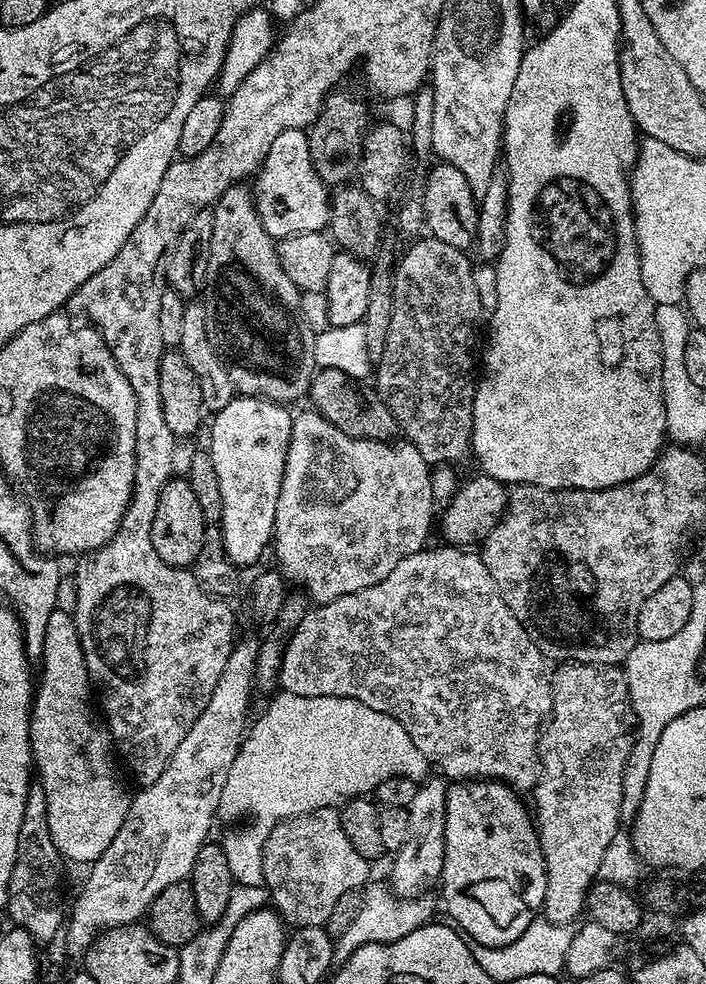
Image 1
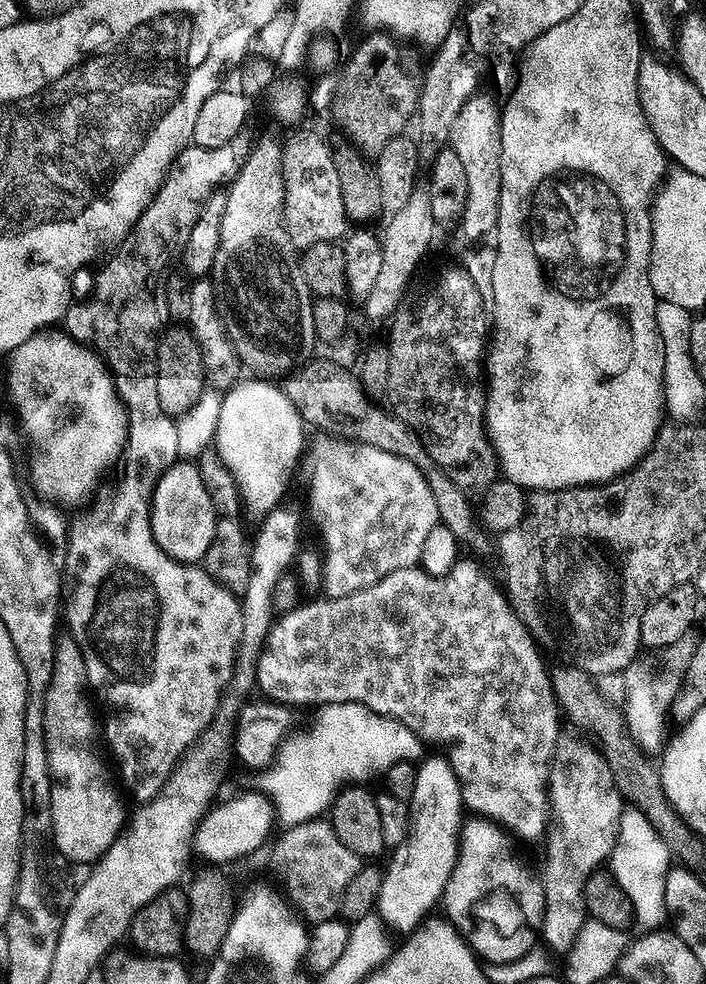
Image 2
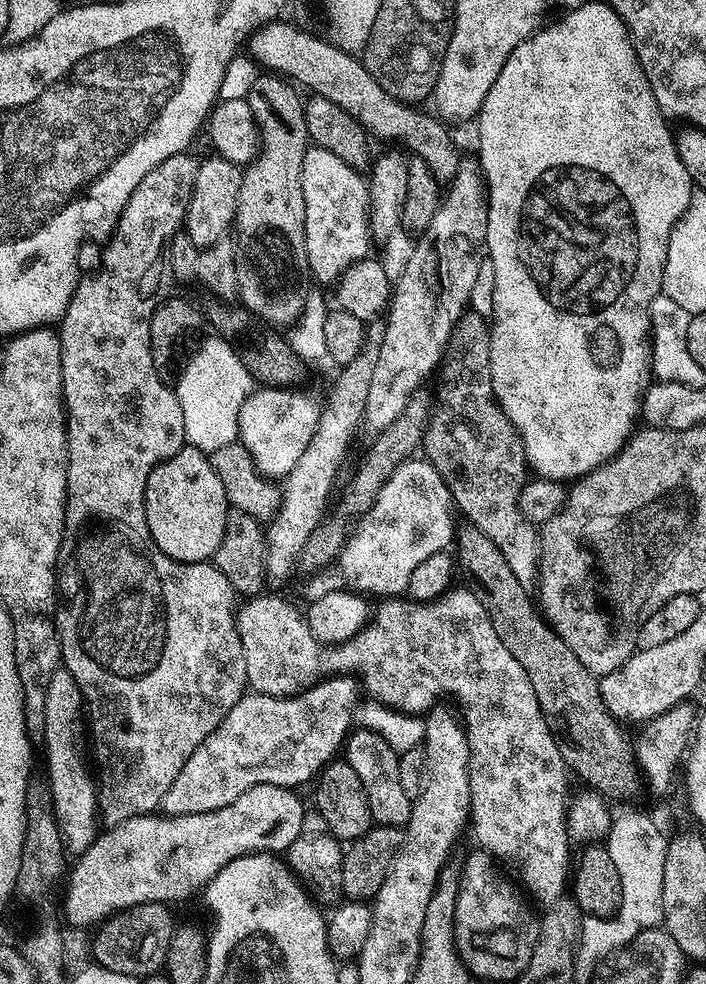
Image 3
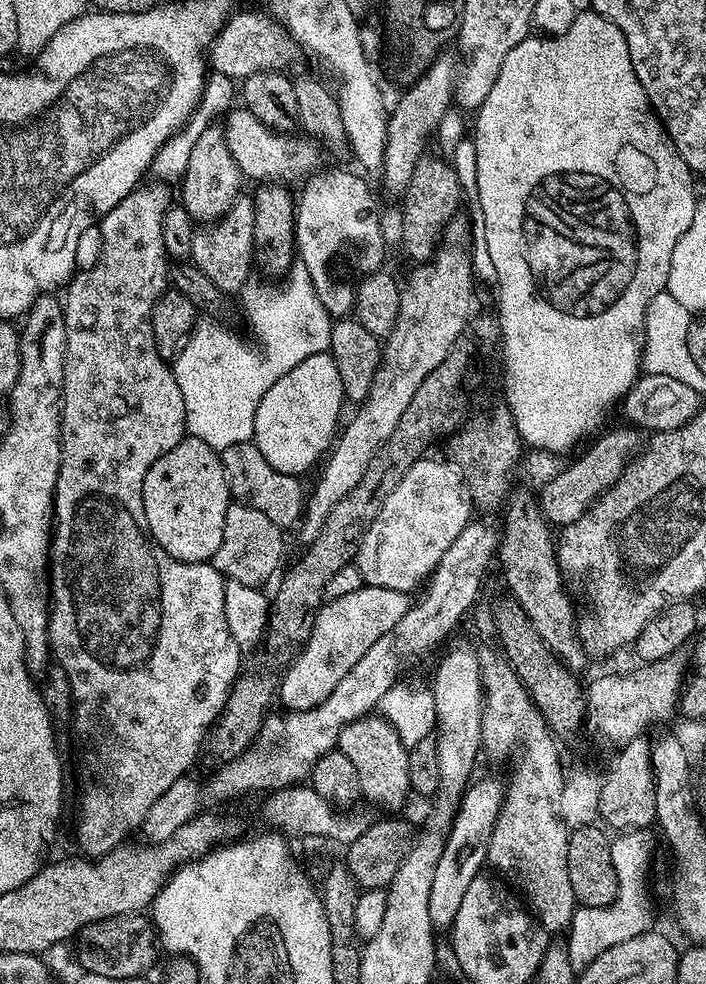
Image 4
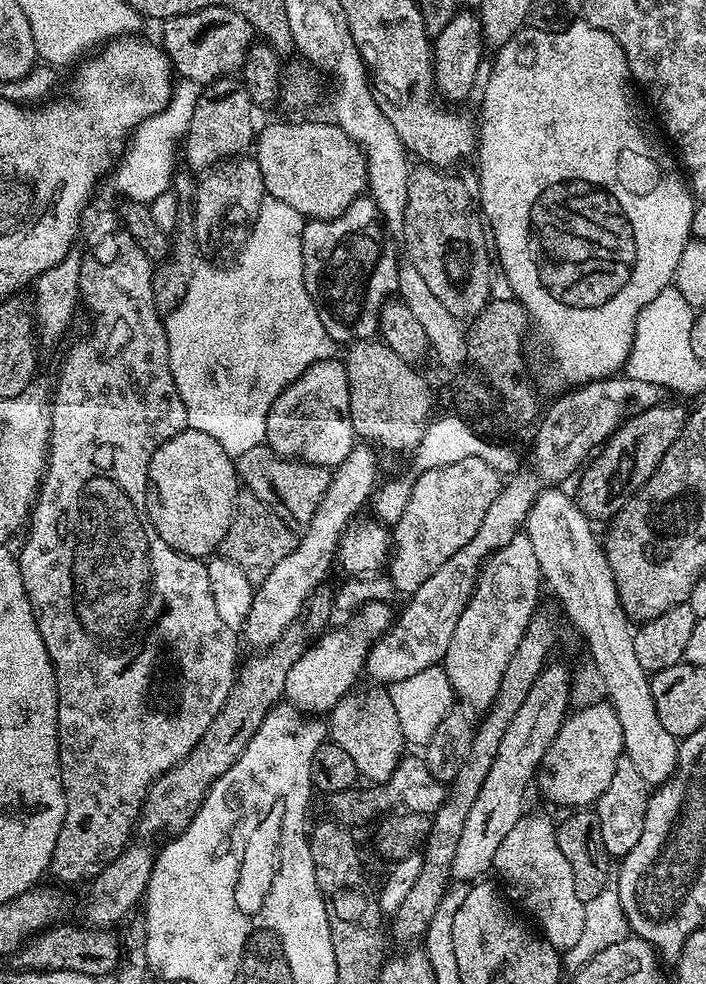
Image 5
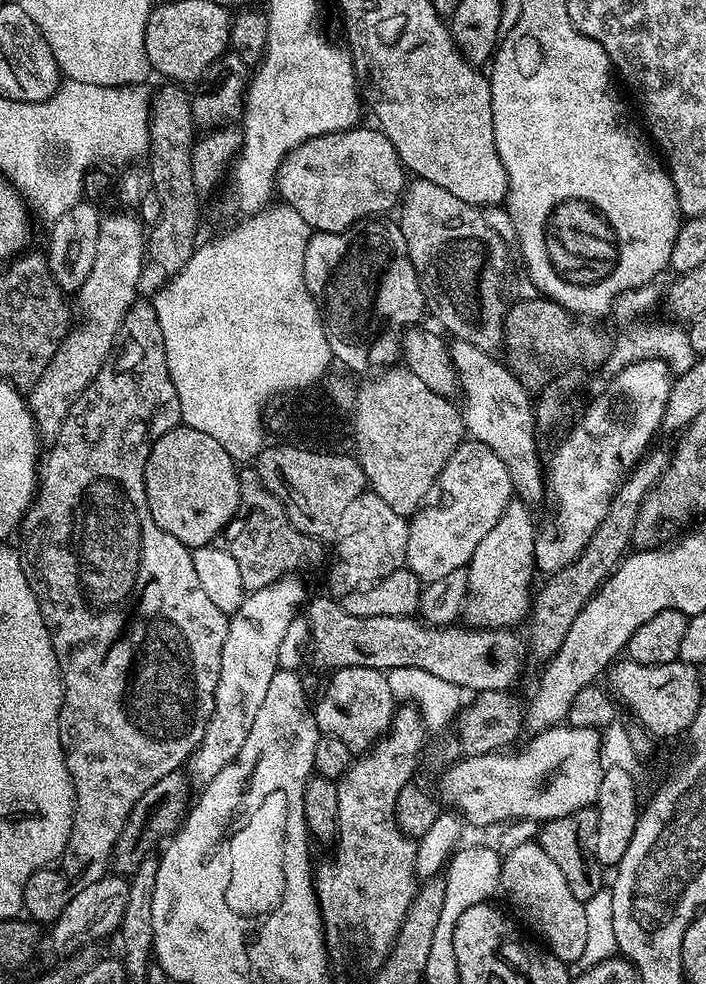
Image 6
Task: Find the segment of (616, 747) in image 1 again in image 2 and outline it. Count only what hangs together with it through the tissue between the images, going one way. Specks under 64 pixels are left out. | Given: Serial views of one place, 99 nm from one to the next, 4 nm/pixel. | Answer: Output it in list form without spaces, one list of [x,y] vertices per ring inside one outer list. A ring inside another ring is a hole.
[[[572,744],[560,776],[548,777],[548,802],[550,816],[560,829],[556,840],[549,839],[548,861],[544,864],[544,922],[542,940],[559,954],[566,954],[578,938],[586,919],[584,911],[584,887],[586,878],[609,859],[616,845],[616,824],[626,804],[620,792],[612,785],[612,771],[608,763],[592,747]]]

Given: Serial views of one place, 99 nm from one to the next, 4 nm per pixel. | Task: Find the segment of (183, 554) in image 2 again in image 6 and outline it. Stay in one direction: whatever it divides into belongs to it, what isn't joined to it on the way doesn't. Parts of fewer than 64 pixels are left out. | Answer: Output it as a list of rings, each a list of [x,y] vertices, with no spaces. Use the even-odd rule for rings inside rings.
[[[177,426],[170,429],[162,438],[152,443],[148,461],[144,467],[144,485],[146,498],[150,506],[150,514],[166,534],[174,534],[178,542],[182,542],[189,550],[207,548],[212,540],[221,535],[224,529],[236,516],[240,505],[240,473],[237,461],[222,450],[219,442],[214,442],[210,434],[202,434],[202,430],[194,430]]]

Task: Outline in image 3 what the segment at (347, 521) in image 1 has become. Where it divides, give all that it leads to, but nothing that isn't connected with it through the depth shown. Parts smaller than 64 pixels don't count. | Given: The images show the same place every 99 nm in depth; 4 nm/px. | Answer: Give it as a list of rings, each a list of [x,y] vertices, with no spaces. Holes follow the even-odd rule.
[[[424,458],[405,460],[396,467],[394,474],[390,474],[390,478],[378,490],[370,510],[355,521],[344,541],[344,548],[338,557],[338,567],[344,575],[345,585],[354,593],[369,592],[375,598],[396,598],[407,593],[408,580],[414,568],[425,562],[430,555],[445,551],[453,543],[452,512],[454,514],[452,495],[435,466]]]

